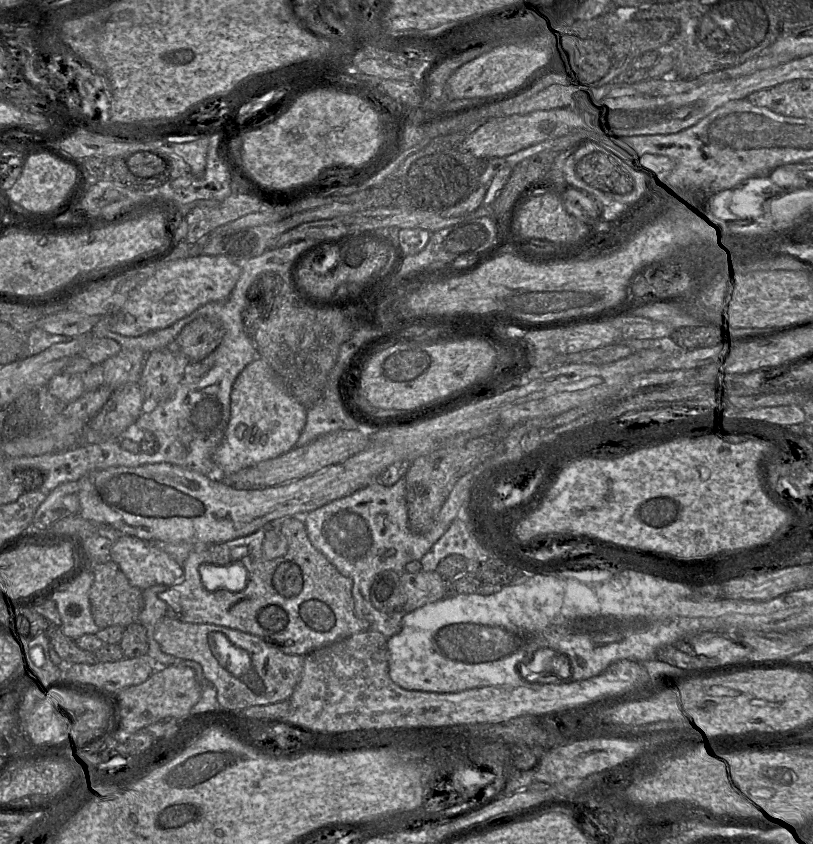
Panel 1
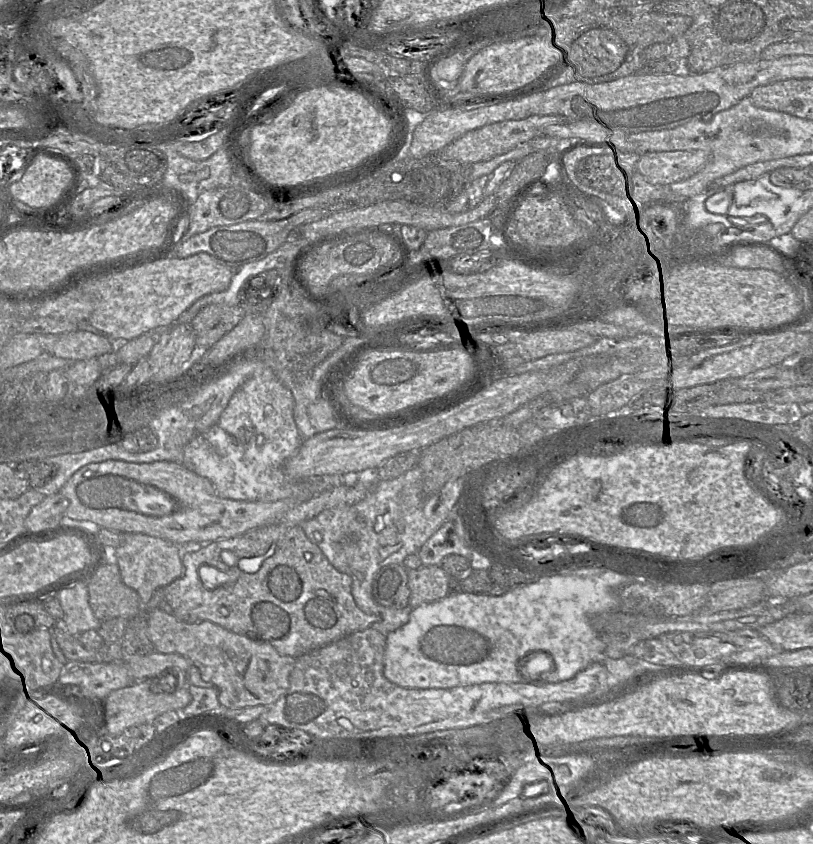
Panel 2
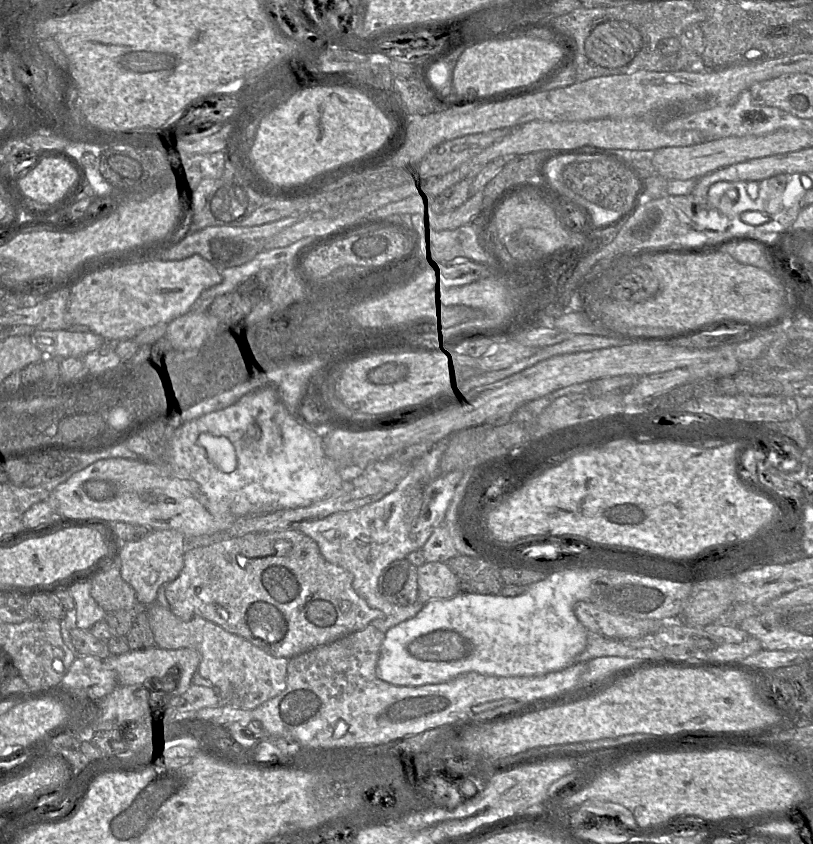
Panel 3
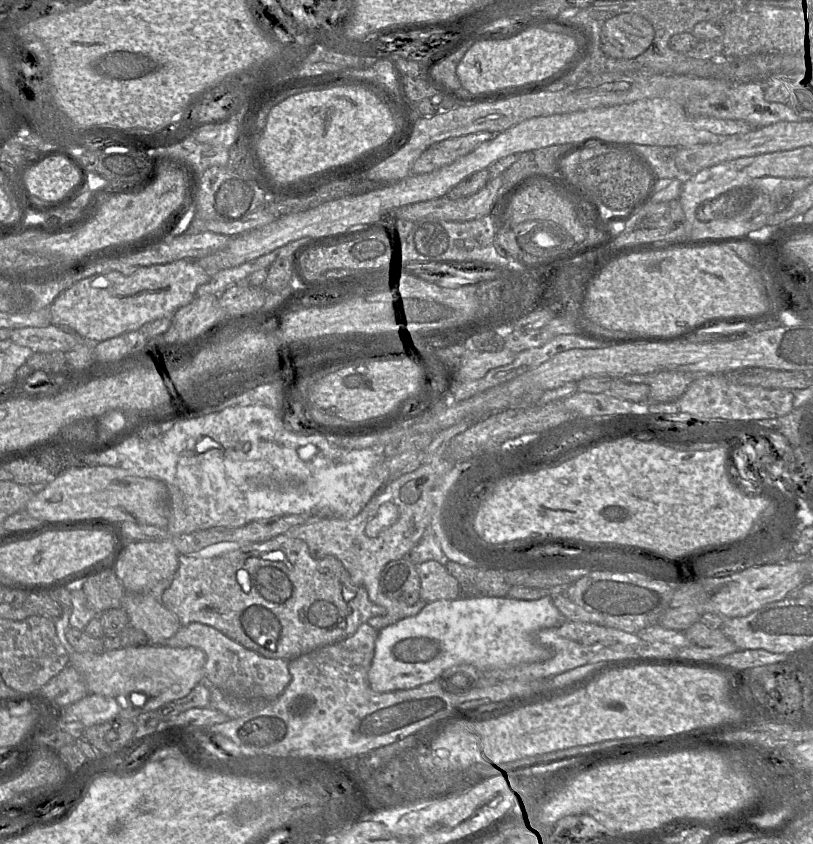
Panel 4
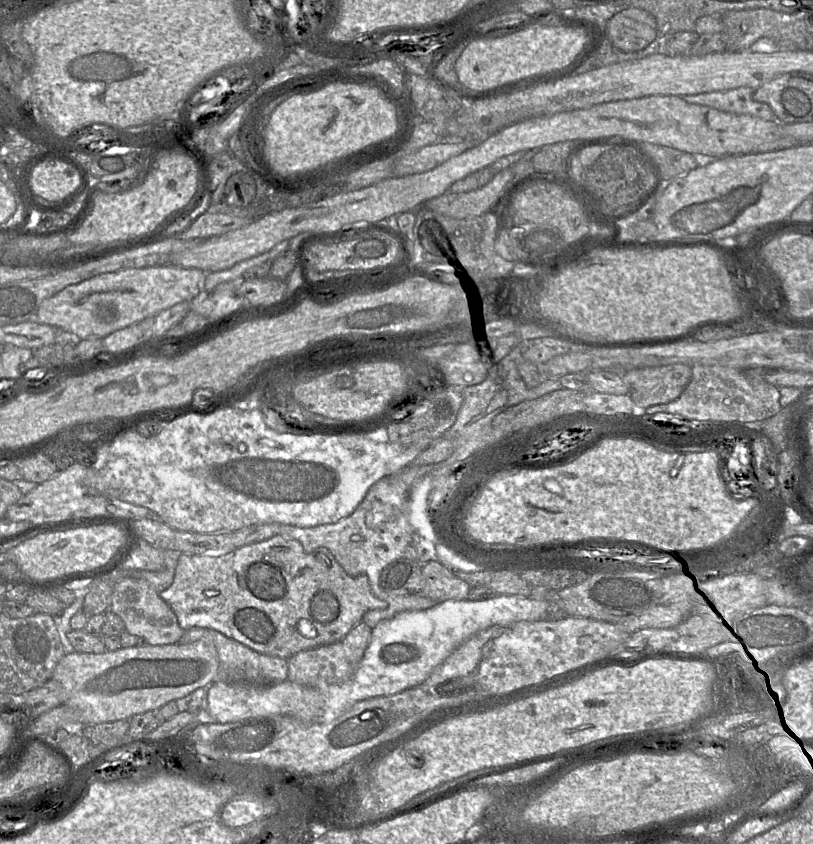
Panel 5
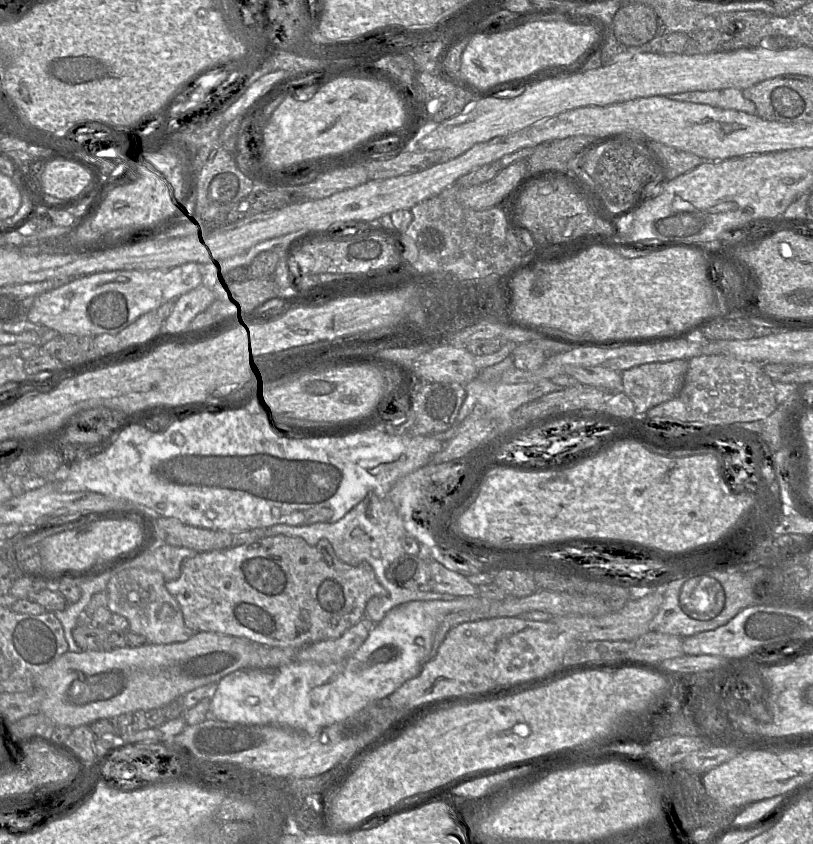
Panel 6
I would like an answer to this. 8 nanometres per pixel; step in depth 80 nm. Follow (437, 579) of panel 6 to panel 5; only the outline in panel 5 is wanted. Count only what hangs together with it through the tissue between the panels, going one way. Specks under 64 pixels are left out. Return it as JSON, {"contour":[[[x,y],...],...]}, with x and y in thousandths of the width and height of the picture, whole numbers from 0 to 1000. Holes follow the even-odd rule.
{"contour":[[[539,664],[518,669],[524,687],[523,707],[535,713],[574,710],[578,694],[560,682],[555,674]]]}

